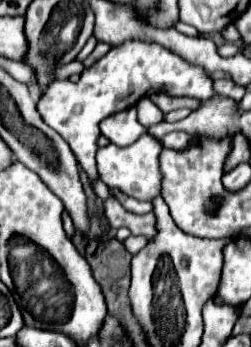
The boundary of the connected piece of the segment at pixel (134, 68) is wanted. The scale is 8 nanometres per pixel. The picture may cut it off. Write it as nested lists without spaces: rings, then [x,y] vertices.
[[[129,41],[125,45],[113,47],[105,57],[101,57],[93,67],[85,69],[77,83],[71,81],[55,81],[37,103],[37,109],[43,121],[55,129],[75,153],[77,163],[87,173],[89,183],[93,185],[99,179],[95,167],[95,153],[97,153],[97,137],[99,137],[99,121],[105,117],[135,105],[151,87],[165,89],[167,95],[175,97],[195,97],[203,103],[213,95],[213,81],[207,73],[199,67],[191,67],[179,55],[167,51],[165,47],[143,43],[143,41]]]

